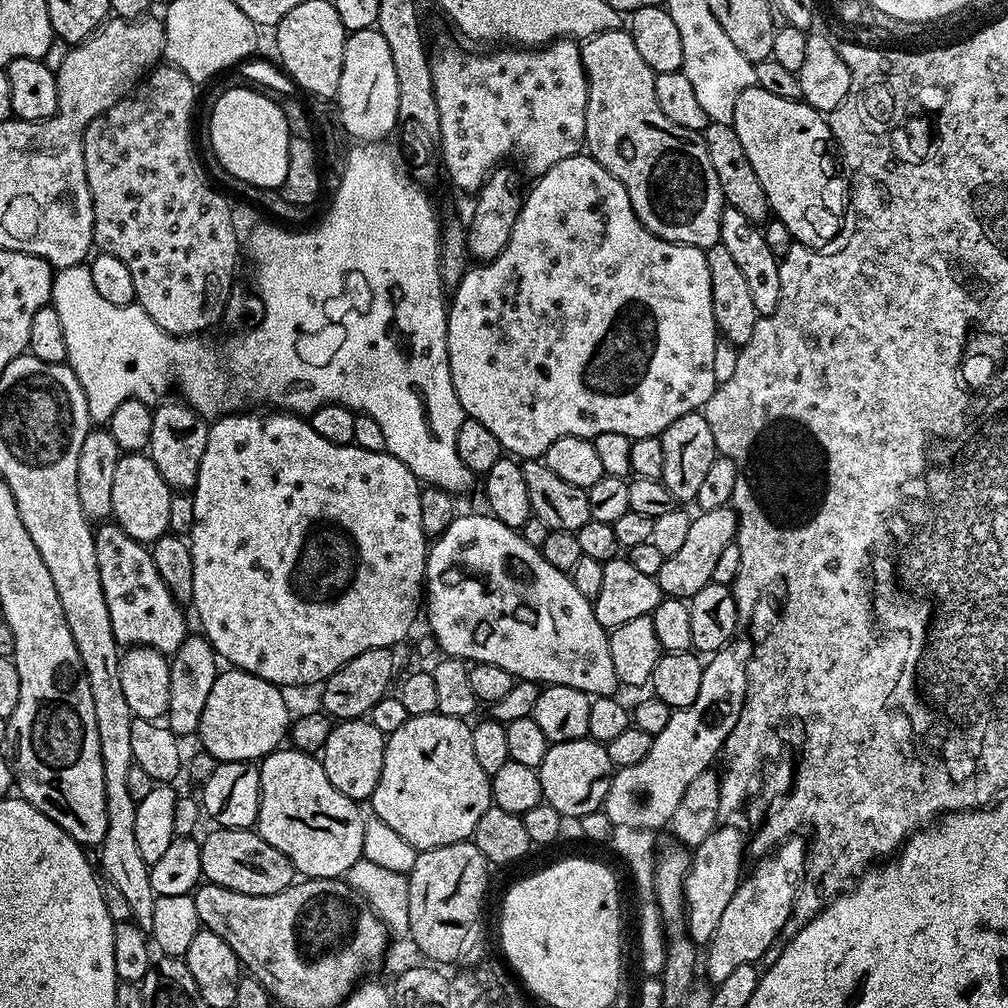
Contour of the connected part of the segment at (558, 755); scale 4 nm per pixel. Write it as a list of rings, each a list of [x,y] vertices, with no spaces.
[[[585,738],[561,744],[549,743],[546,758],[542,758],[538,771],[546,803],[554,806],[554,810],[558,810],[565,818],[579,818],[601,811],[614,766],[605,745]]]

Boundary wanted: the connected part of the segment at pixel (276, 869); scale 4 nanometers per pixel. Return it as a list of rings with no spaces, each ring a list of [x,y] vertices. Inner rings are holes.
[[[217,827],[215,831],[200,844],[200,857],[202,858],[200,875],[207,883],[217,884],[226,890],[238,890],[238,894],[250,894],[251,896],[278,894],[293,884],[294,869],[292,863],[286,858],[286,854],[282,854],[274,846],[270,846],[270,842],[266,842],[255,831],[221,827]]]

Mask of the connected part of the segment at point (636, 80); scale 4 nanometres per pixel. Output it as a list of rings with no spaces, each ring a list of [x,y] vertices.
[[[615,28],[597,36],[587,37],[580,44],[580,57],[582,58],[582,66],[588,83],[586,130],[584,131],[584,142],[587,151],[602,167],[610,170],[610,174],[614,174],[614,178],[618,178],[618,182],[622,182],[622,186],[626,186],[626,194],[630,194],[630,206],[634,206],[634,214],[640,220],[642,227],[650,230],[650,234],[675,244],[685,244],[686,246],[694,246],[705,250],[713,248],[715,244],[719,244],[720,216],[724,212],[726,205],[722,194],[722,186],[718,186],[718,174],[714,174],[714,166],[710,163],[710,154],[706,154],[706,142],[701,133],[686,130],[686,126],[674,126],[674,122],[670,122],[670,118],[666,118],[666,114],[662,114],[662,110],[658,106],[658,98],[654,98],[656,73],[653,72],[650,66],[646,66],[646,61],[642,59],[642,54],[638,54],[631,31]]]

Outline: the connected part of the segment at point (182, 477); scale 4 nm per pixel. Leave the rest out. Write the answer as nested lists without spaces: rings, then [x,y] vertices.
[[[165,398],[152,408],[150,442],[146,455],[158,466],[158,474],[173,490],[192,490],[198,482],[198,470],[202,466],[202,454],[206,454],[206,438],[209,421],[190,407],[183,399]]]

